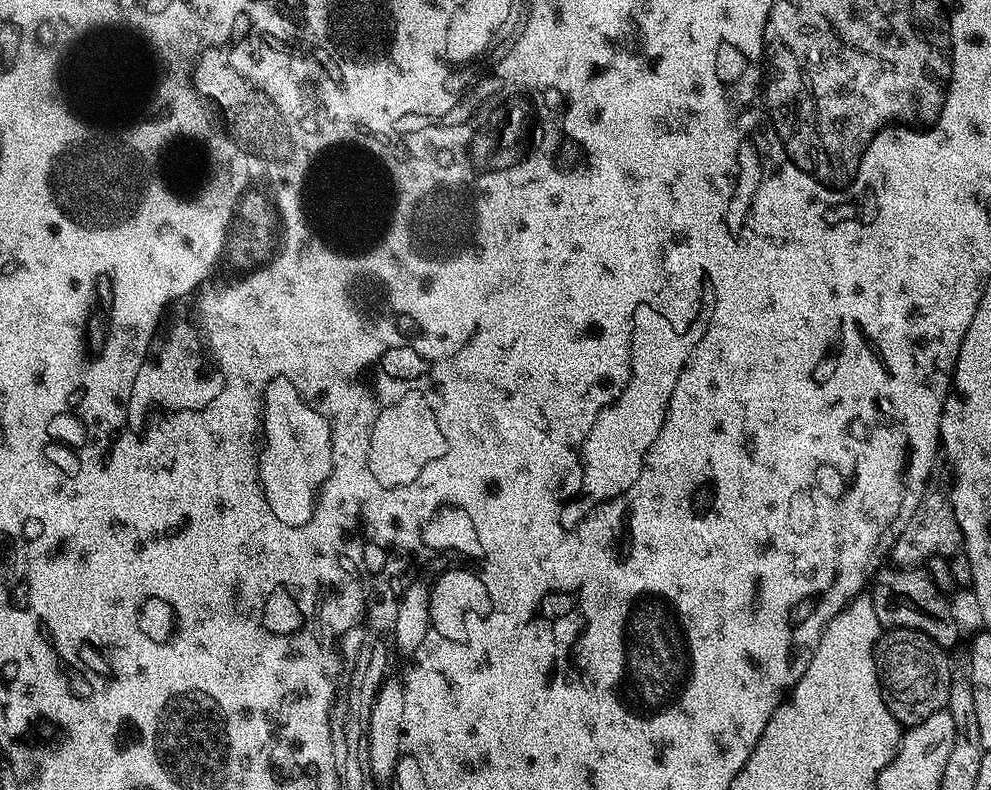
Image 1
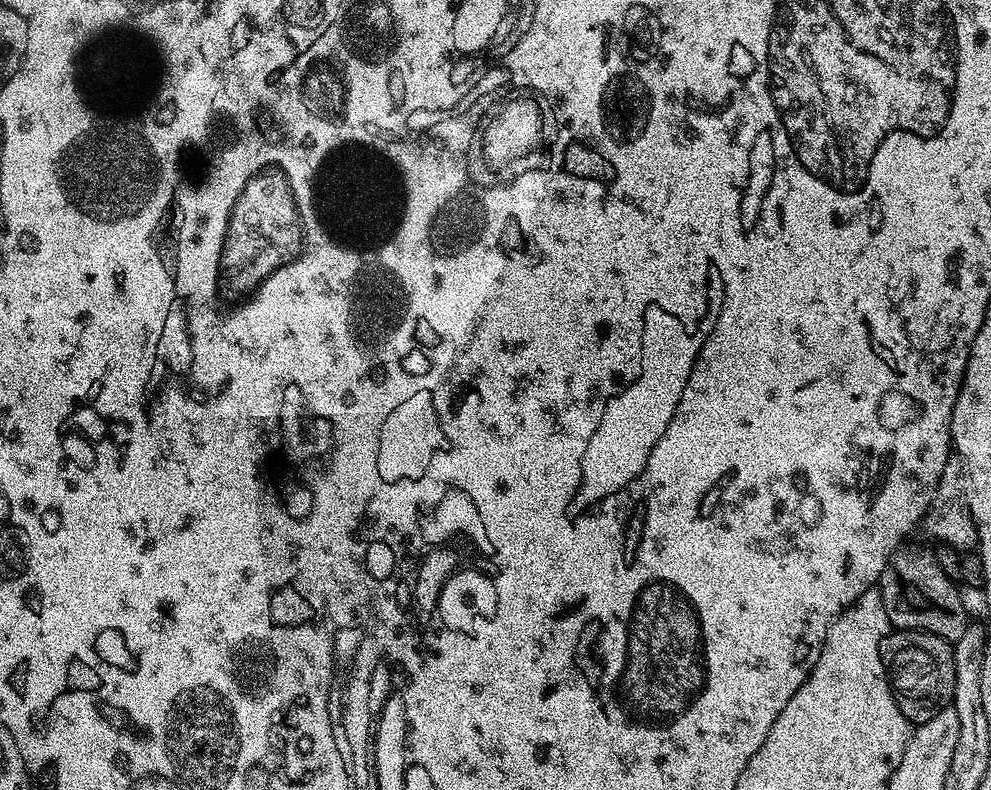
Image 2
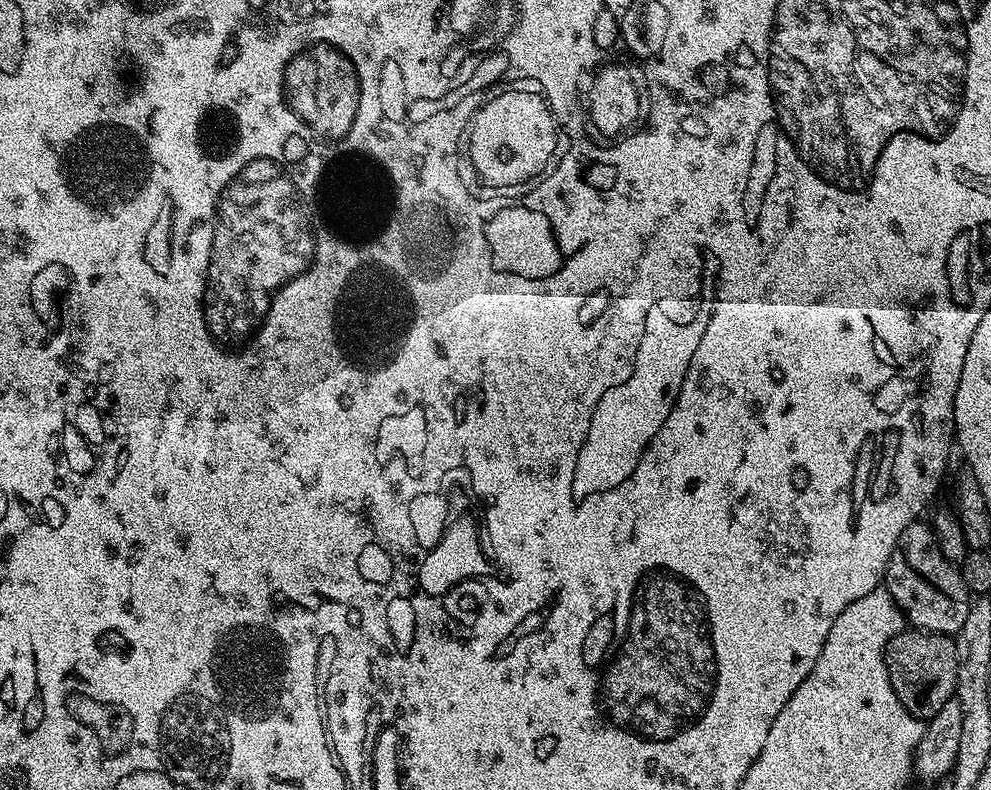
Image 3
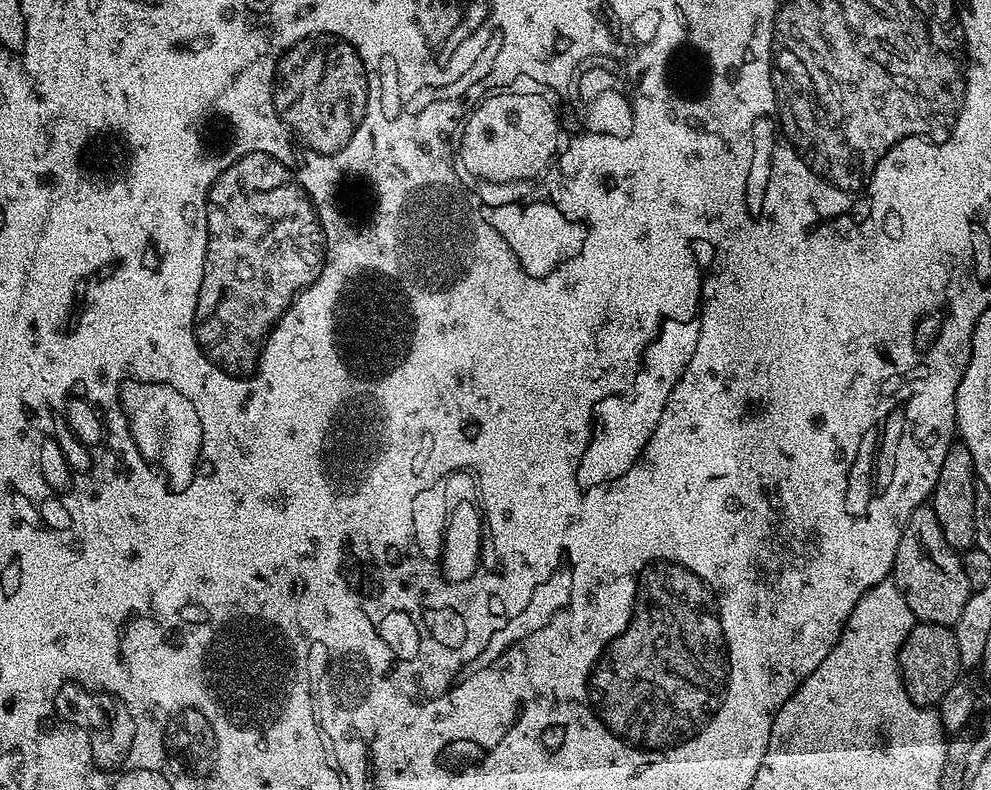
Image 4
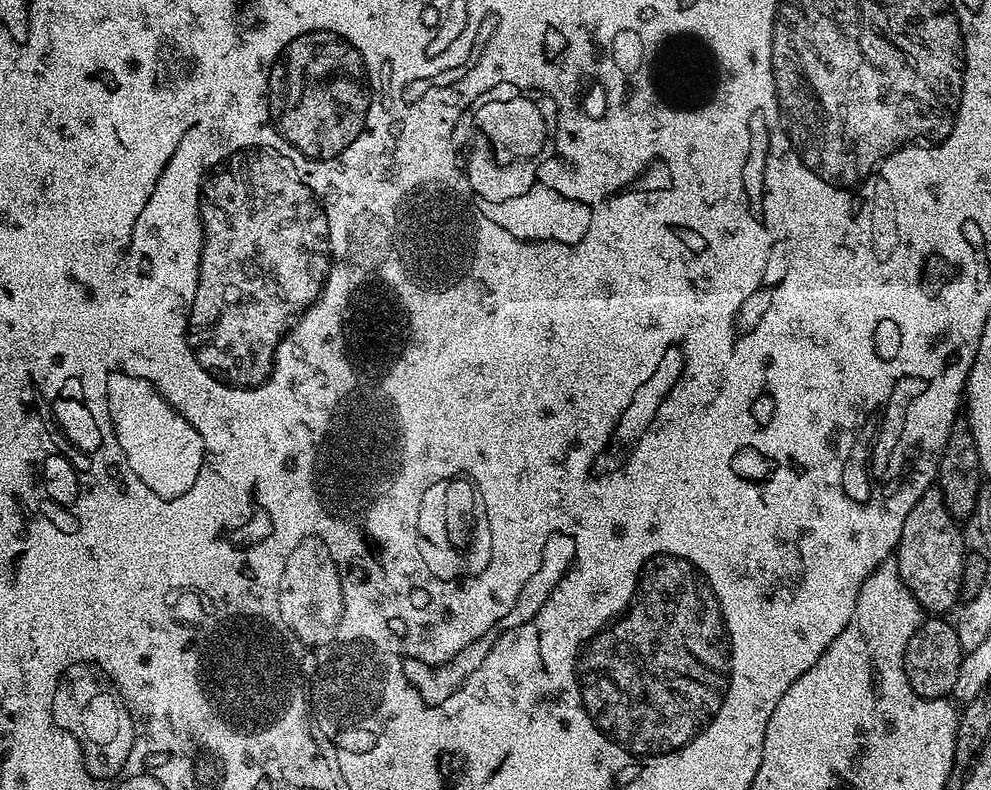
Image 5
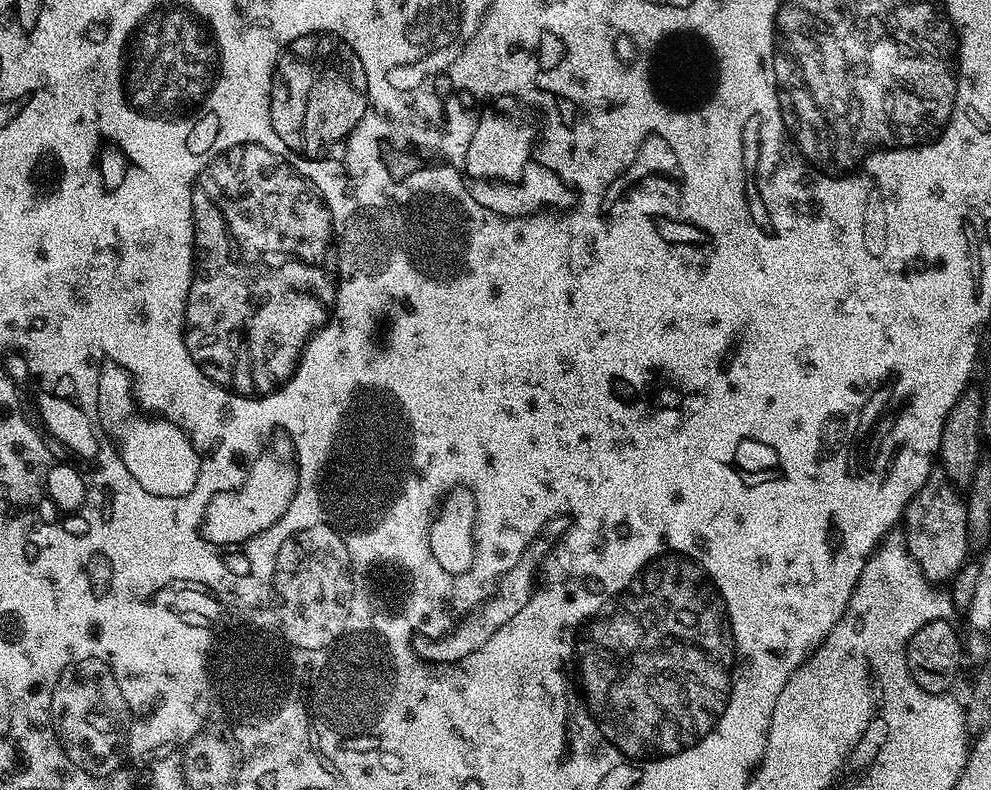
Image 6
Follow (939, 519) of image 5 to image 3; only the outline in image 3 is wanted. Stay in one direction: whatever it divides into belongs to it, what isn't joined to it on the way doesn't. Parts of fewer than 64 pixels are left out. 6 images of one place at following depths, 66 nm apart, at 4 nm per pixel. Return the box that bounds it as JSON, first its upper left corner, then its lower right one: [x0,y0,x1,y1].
[886,522,970,637]

